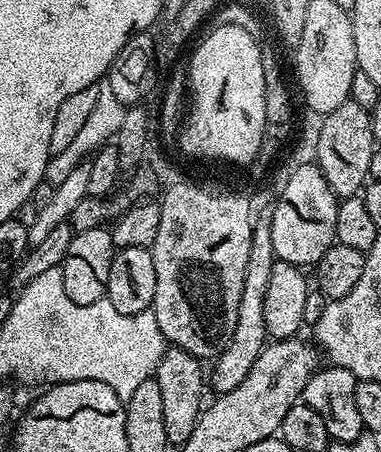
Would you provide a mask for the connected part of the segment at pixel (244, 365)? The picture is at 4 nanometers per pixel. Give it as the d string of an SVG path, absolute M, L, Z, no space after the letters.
M267 223L254 224L251 255L247 259L247 275L243 279L243 295L239 299L239 319L235 323L235 335L231 335L225 350L212 362L211 389L214 394L235 391L235 387L239 387L243 379L247 379L247 371L255 367L255 359L259 359L259 355L265 350L267 344L265 296L269 290L273 265L276 261L278 260L275 243L271 243L271 227Z

